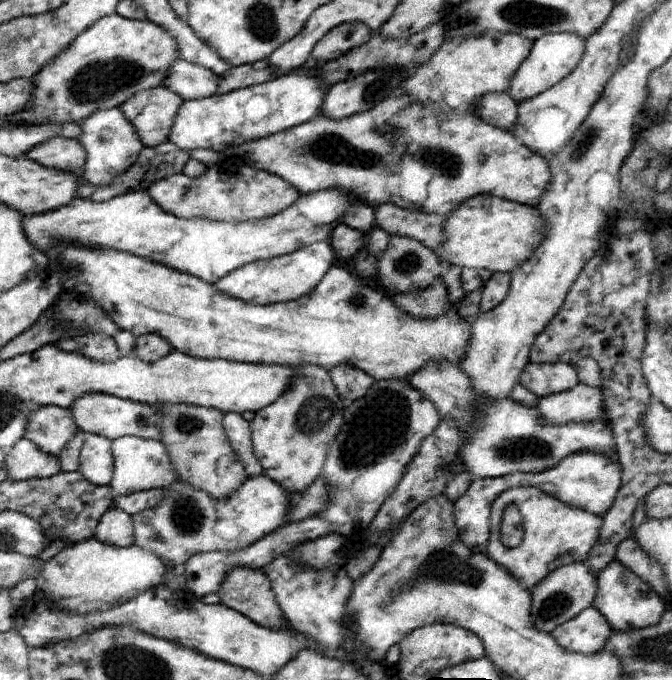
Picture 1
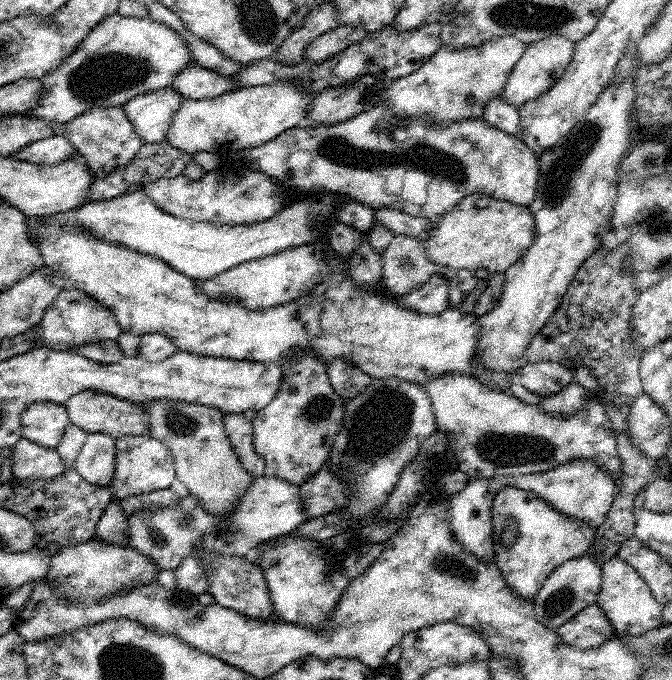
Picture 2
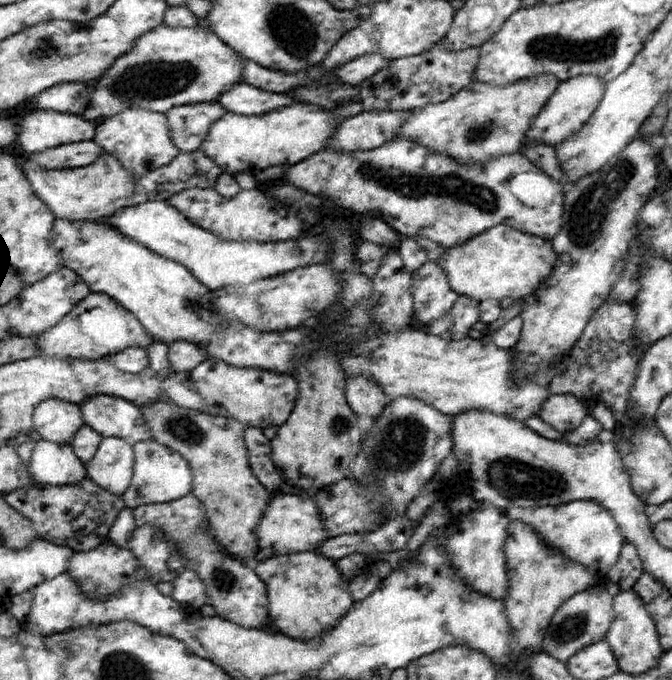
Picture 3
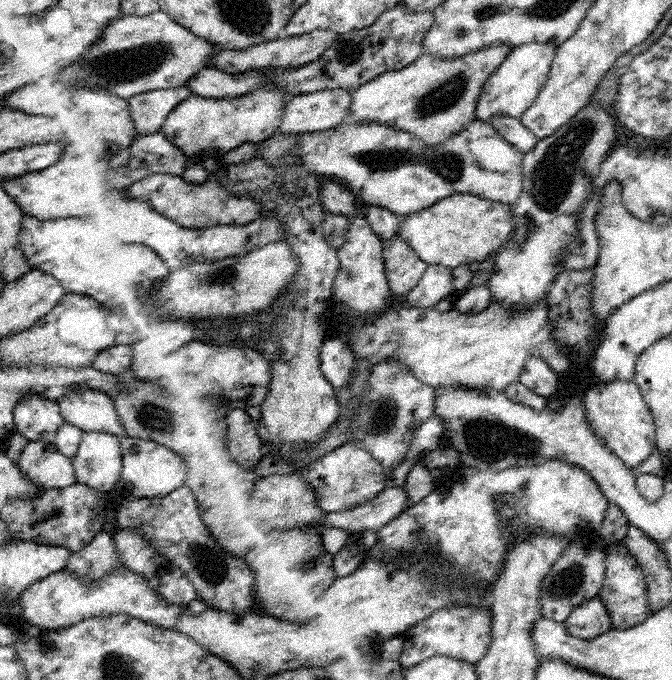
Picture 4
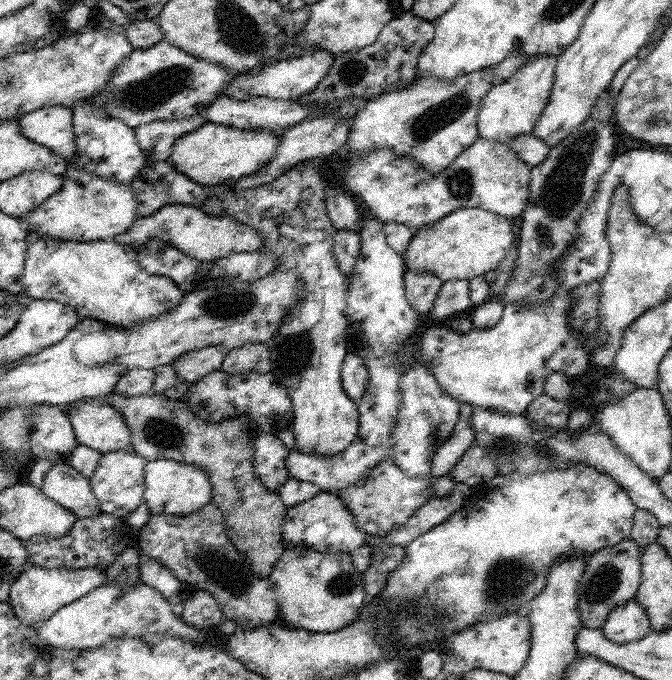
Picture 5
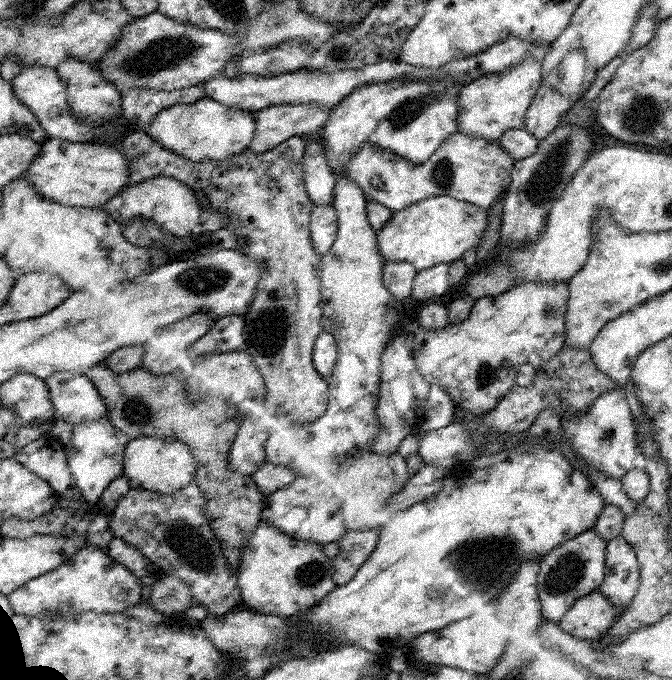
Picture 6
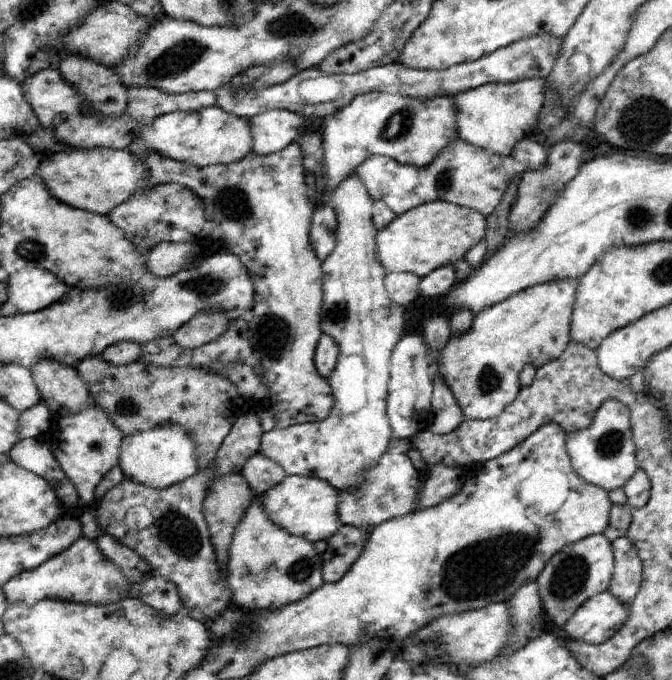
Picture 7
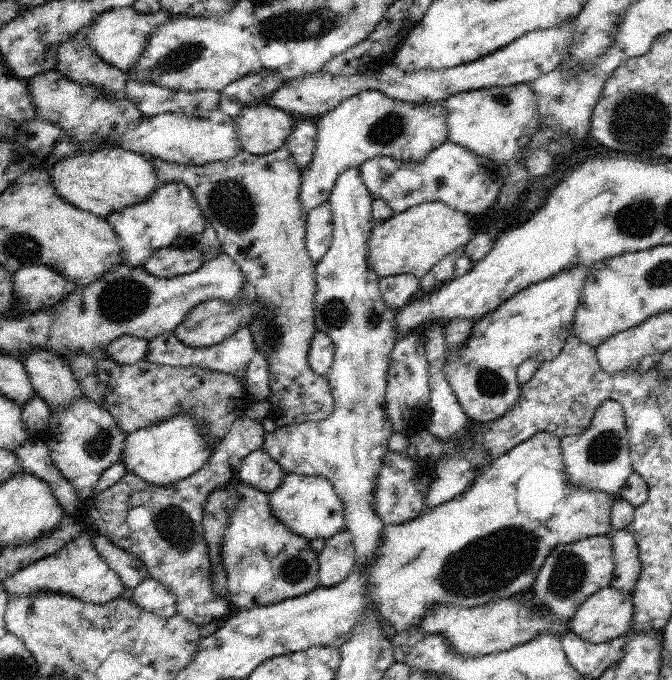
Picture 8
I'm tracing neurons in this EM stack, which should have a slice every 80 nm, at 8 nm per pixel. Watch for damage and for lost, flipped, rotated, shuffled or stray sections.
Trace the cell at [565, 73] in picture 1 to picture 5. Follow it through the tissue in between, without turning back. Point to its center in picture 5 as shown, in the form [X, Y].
[511, 110]

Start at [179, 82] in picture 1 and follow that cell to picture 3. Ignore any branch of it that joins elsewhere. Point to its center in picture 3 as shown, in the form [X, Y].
[244, 99]

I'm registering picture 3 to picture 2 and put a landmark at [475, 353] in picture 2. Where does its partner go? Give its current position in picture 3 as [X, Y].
[496, 383]

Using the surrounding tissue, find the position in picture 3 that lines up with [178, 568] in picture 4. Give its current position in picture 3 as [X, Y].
[185, 574]

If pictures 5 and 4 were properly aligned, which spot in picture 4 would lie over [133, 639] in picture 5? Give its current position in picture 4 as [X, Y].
[101, 616]

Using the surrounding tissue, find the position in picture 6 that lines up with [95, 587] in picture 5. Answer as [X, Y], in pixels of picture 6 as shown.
[70, 562]

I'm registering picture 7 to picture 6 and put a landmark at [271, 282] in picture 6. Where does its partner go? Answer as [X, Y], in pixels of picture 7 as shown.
[277, 287]

